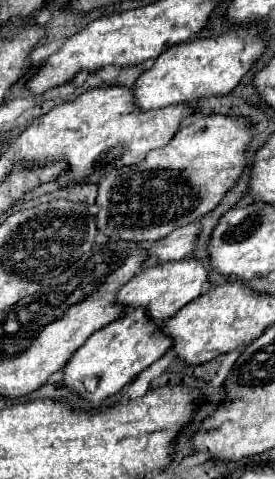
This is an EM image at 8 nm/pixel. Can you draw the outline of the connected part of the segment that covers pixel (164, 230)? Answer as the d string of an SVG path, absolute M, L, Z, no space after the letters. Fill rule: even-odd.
M197 116L193 124L187 128L181 128L173 140L165 148L157 148L147 154L145 160L125 166L121 170L111 170L105 174L105 178L99 184L99 194L95 204L99 206L99 212L95 216L97 220L97 232L105 234L107 238L119 236L123 240L133 242L155 242L165 238L175 228L181 228L185 224L197 222L203 214L211 212L219 200L225 196L225 192L235 184L235 180L243 172L243 152L247 150L251 142L249 136L249 122L229 116Z

